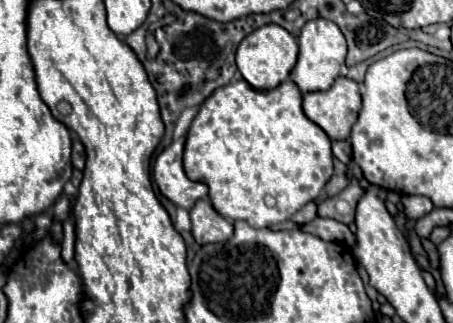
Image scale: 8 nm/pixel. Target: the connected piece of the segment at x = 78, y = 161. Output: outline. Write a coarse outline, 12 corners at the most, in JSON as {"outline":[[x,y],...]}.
{"outline":[[72,135],[72,165],[76,169],[84,167],[82,143]]}

